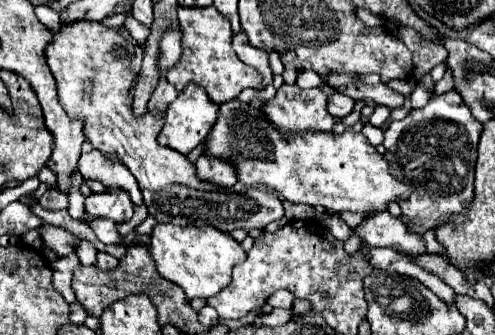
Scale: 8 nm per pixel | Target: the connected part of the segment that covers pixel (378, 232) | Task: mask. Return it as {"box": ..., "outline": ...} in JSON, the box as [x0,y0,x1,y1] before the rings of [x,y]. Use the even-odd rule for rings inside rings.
{"box":[356,210,444,254],"outline":[[[388,210],[368,214],[356,228],[356,236],[368,246],[386,246],[404,254],[444,254],[442,244],[436,240],[434,230],[426,234],[414,234],[406,228],[406,224],[392,216]]]}

